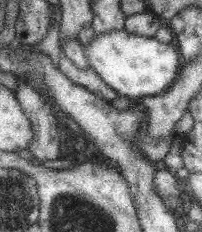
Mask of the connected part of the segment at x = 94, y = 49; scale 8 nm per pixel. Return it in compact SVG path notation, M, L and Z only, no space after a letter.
M108 30L95 34L84 46L89 68L118 96L136 101L146 96L162 94L171 87L178 72L178 52L170 43L160 42L154 36L147 37L120 30Z

